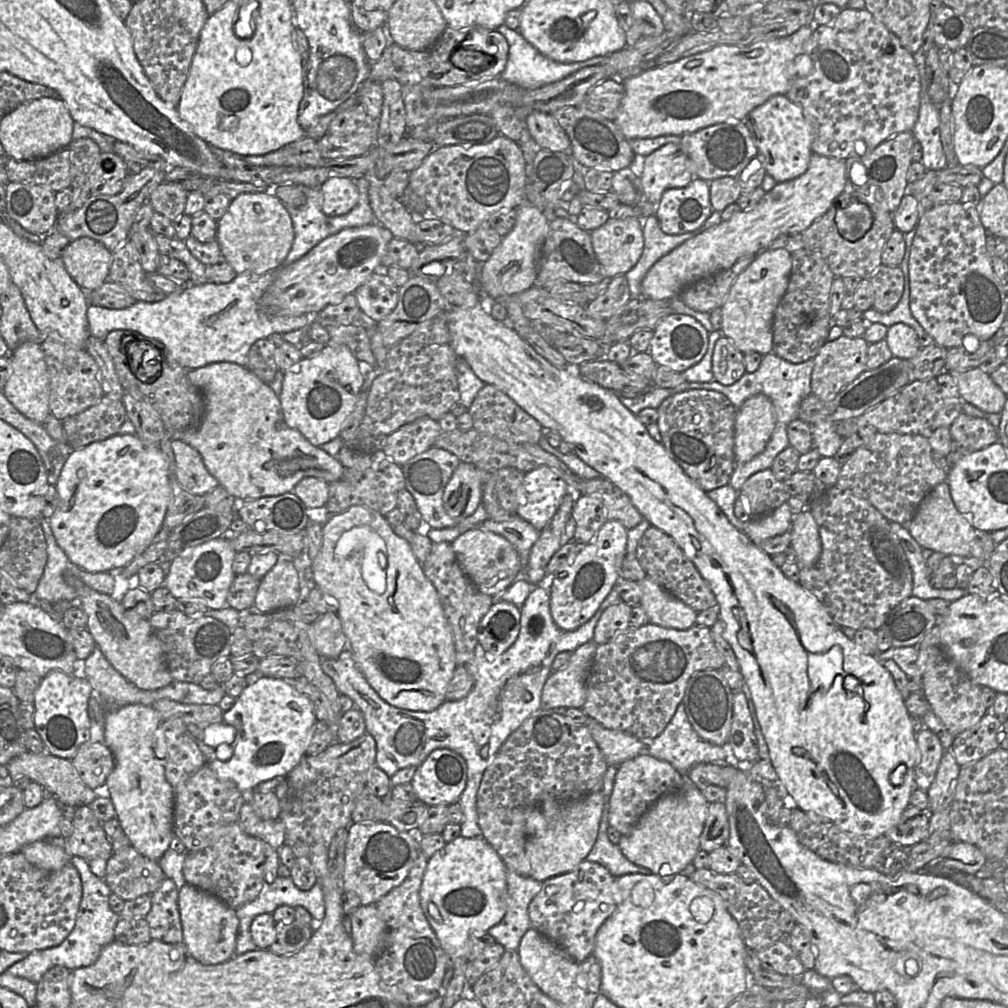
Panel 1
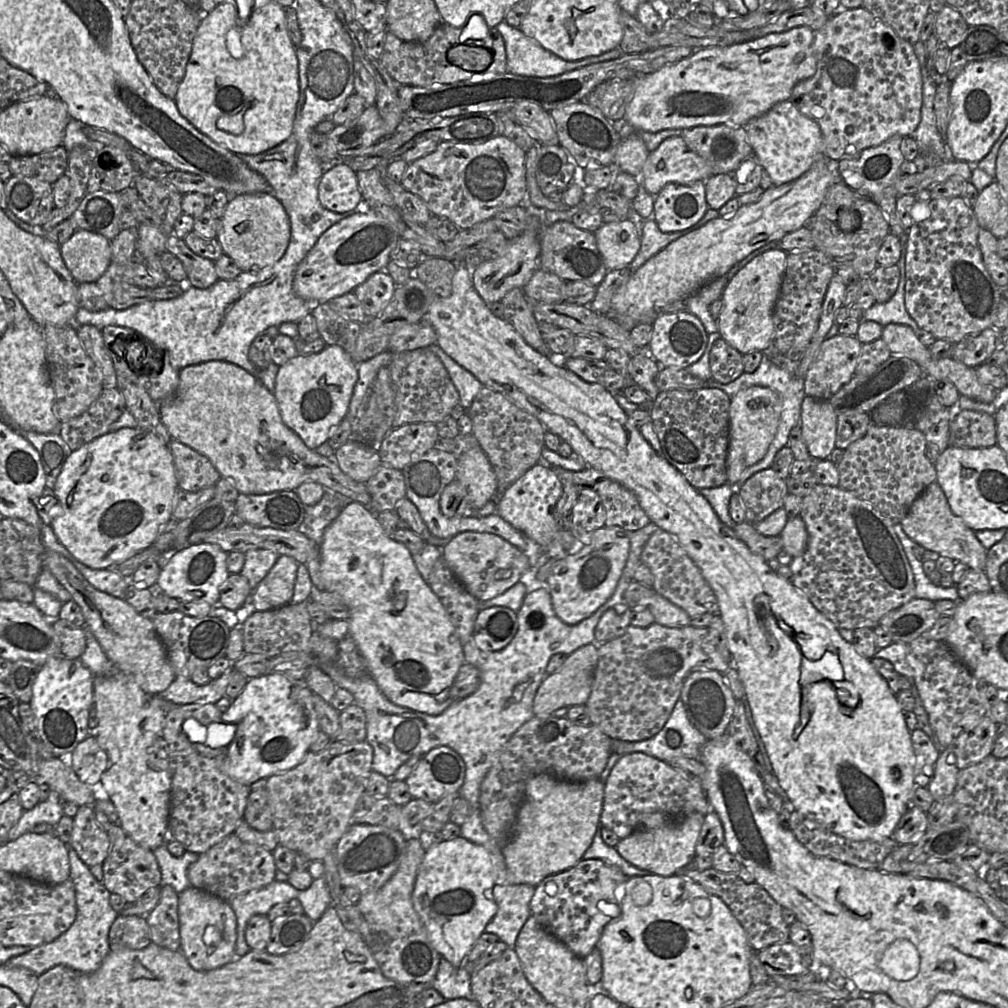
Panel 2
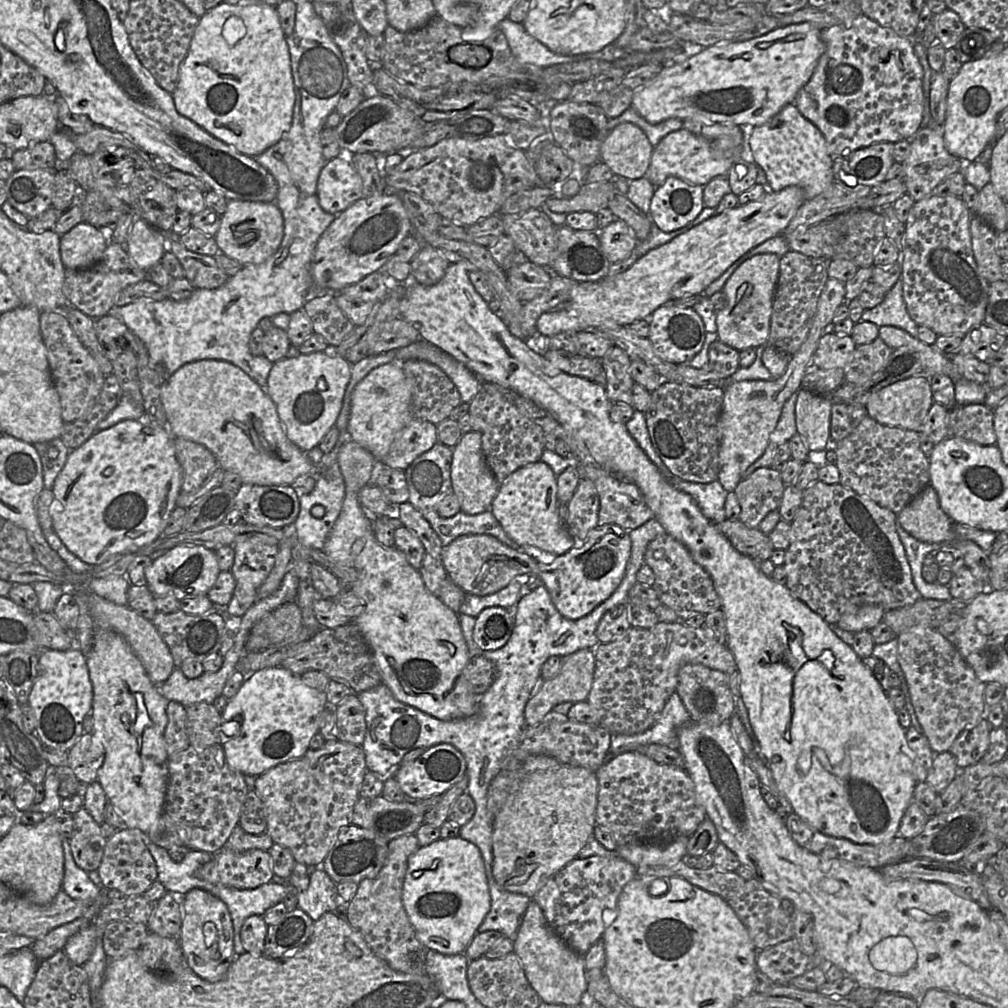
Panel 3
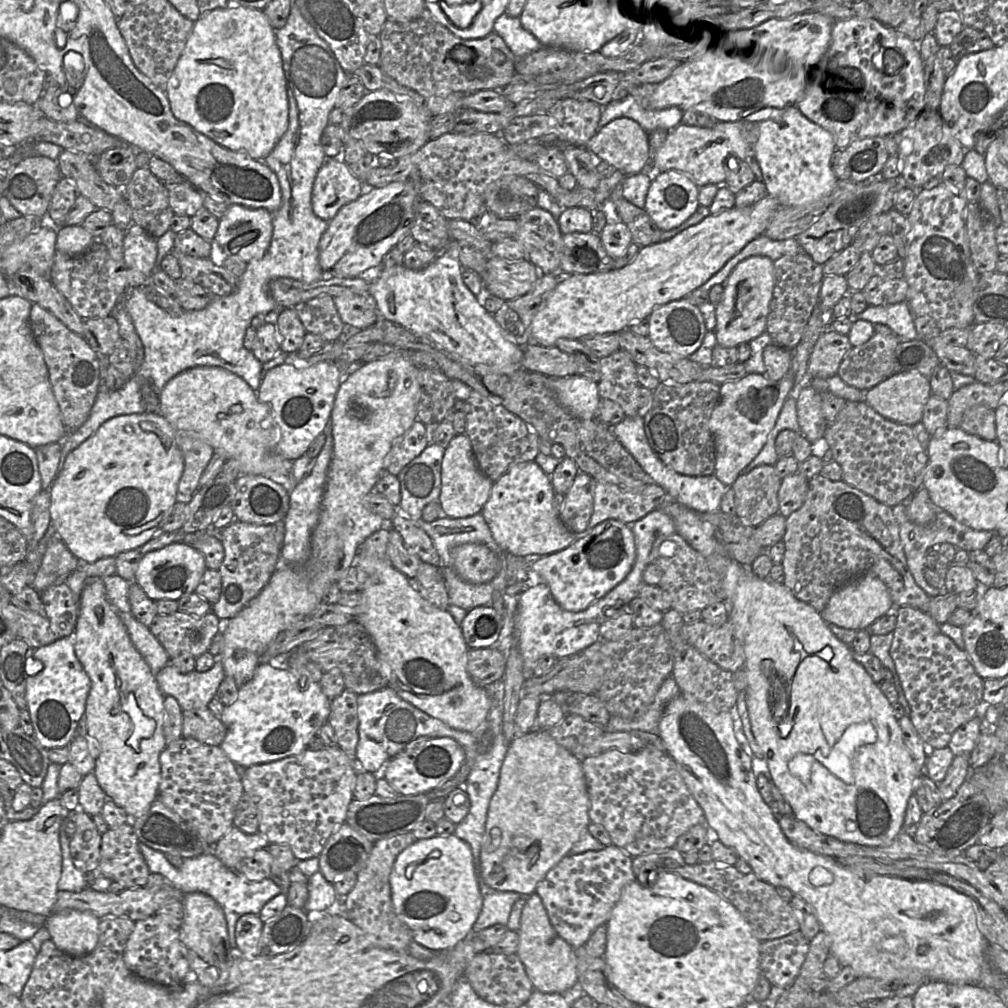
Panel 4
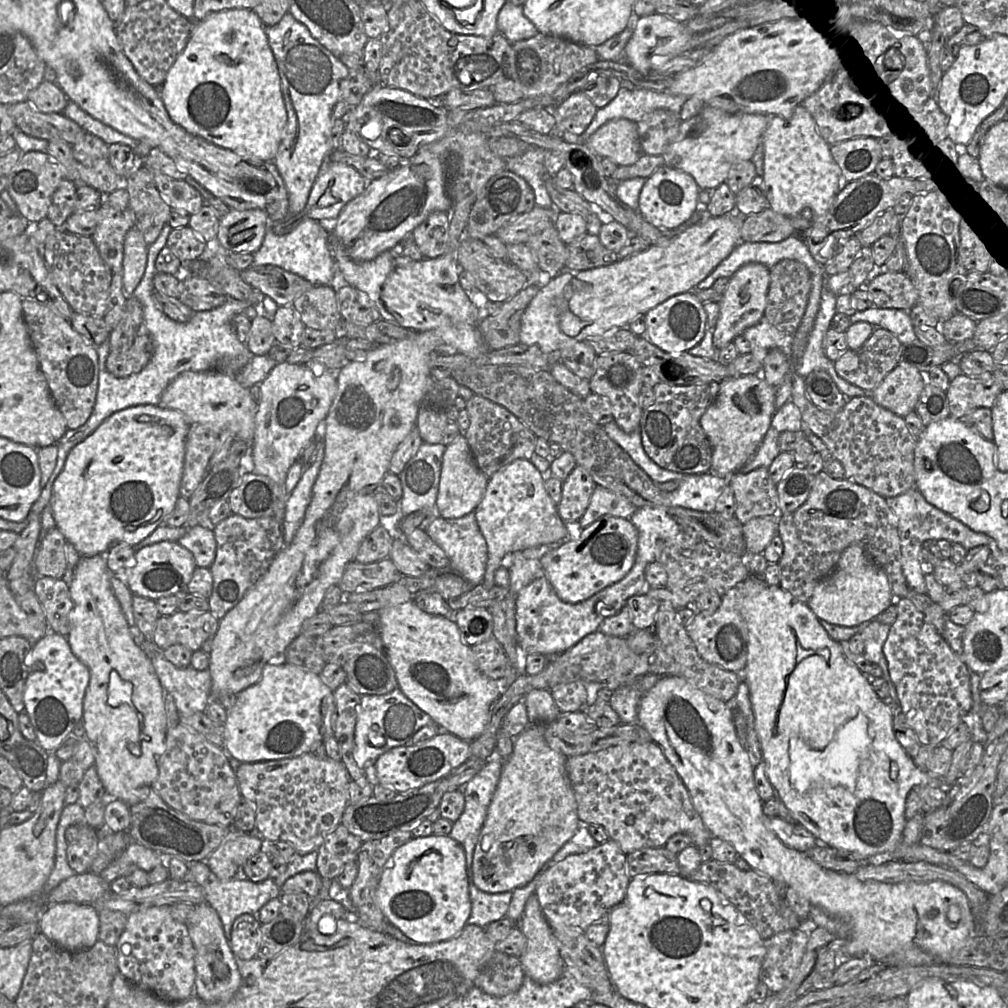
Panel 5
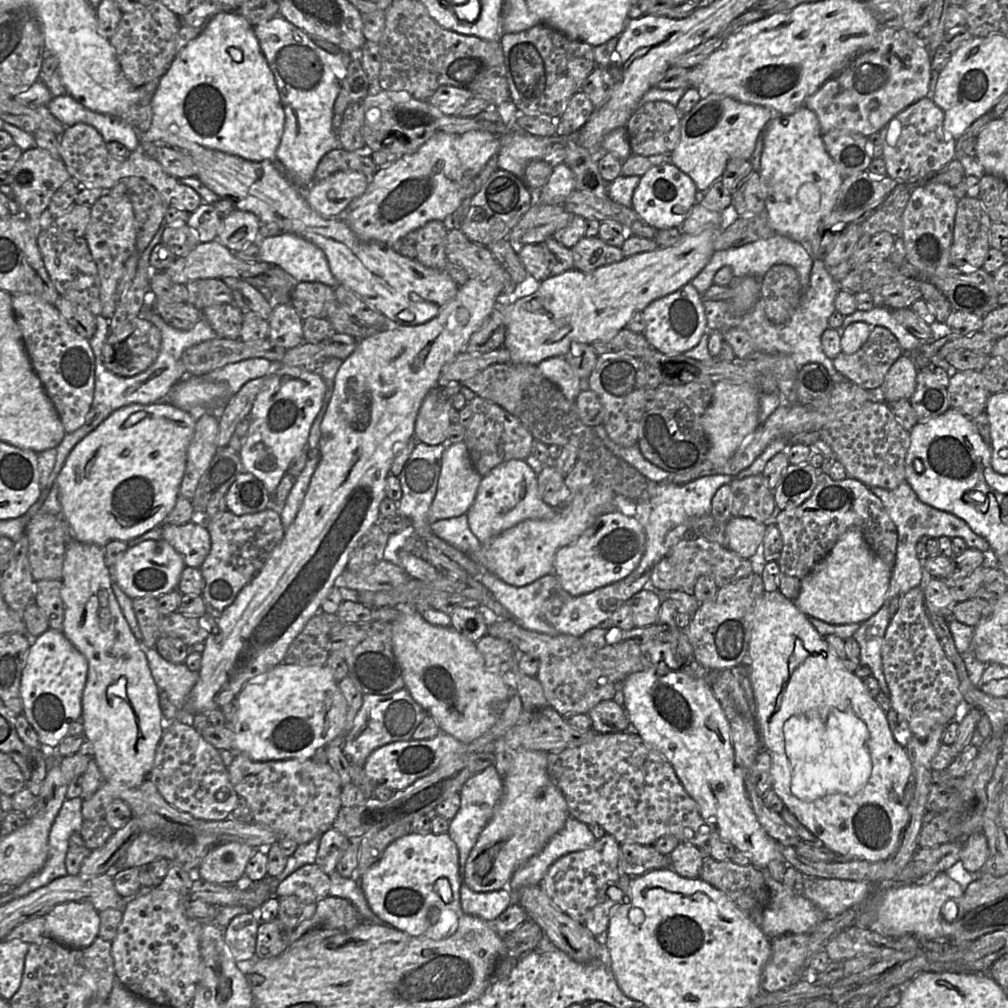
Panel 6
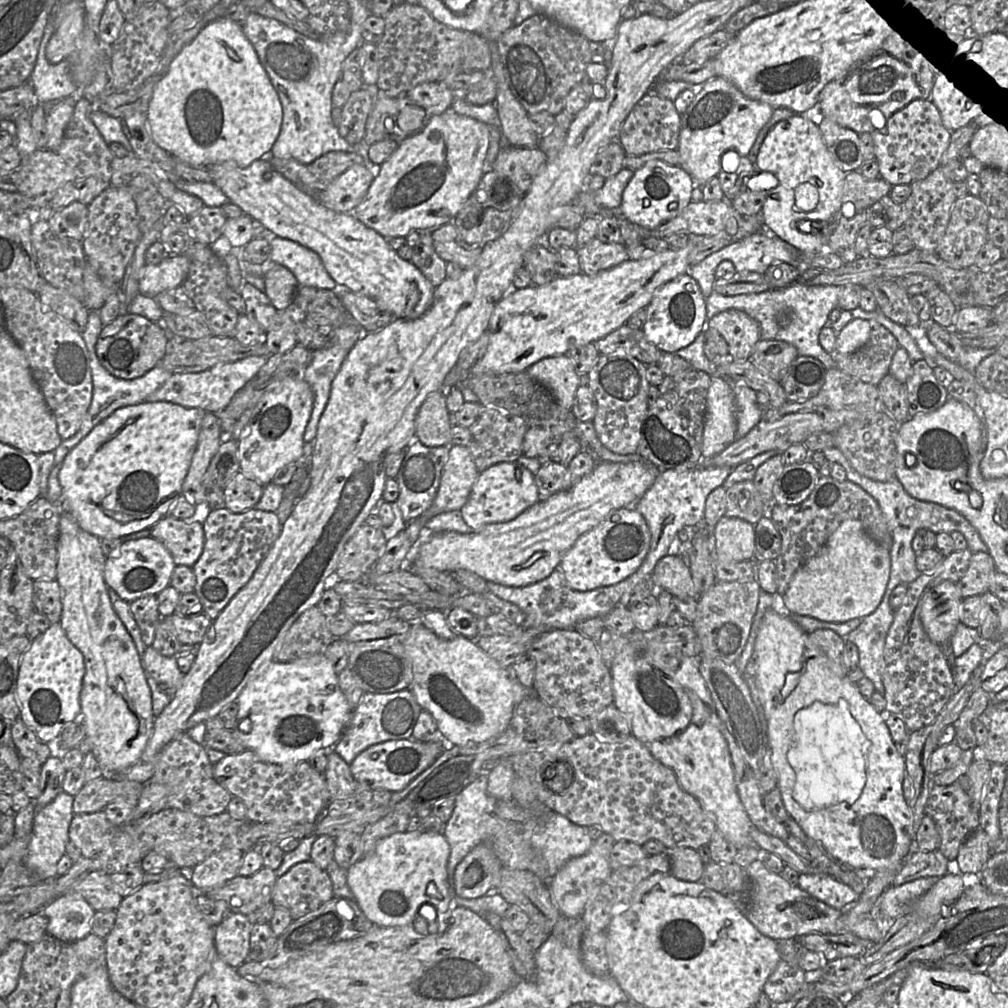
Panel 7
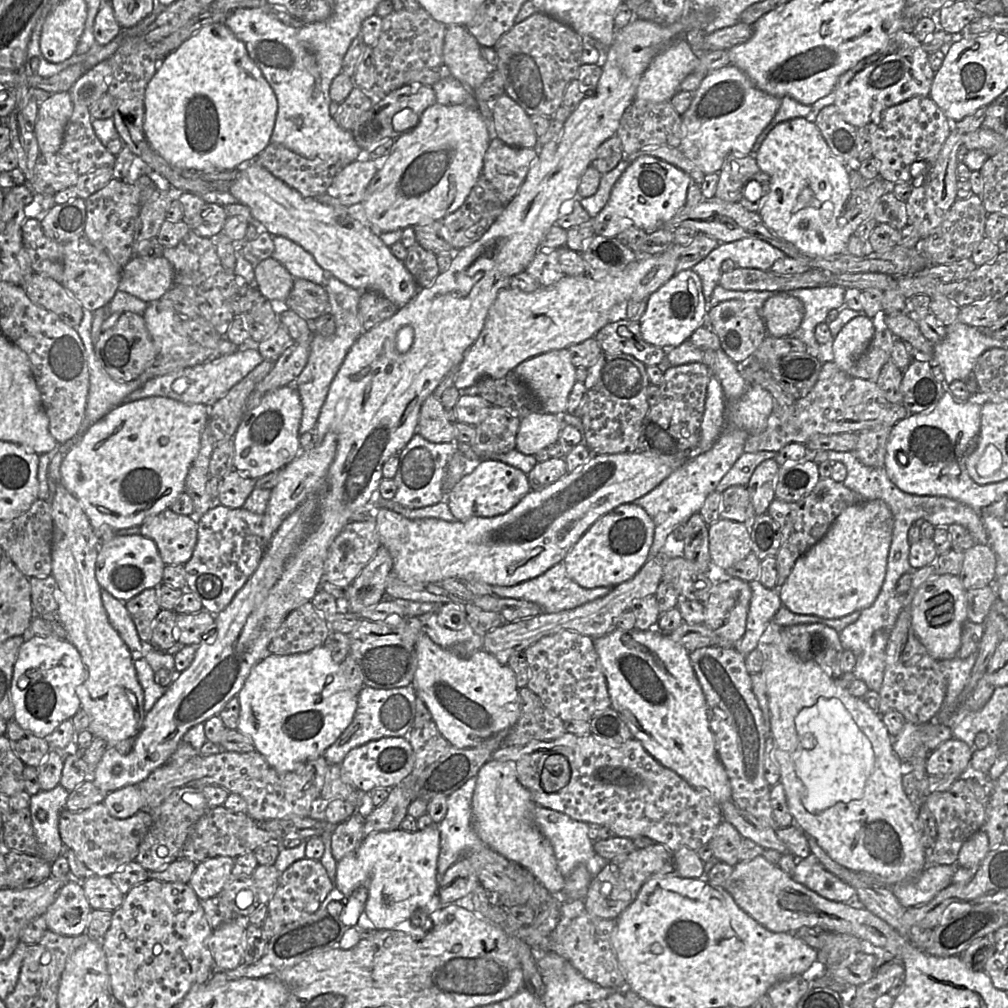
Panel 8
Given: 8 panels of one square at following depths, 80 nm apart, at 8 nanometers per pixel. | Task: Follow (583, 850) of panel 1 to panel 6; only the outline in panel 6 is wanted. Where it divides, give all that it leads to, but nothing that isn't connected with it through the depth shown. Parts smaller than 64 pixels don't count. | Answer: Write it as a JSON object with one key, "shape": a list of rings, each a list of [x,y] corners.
{"shape":[[[515,752],[509,772],[502,778],[502,796],[466,861],[463,882],[475,892],[506,888],[514,872],[538,854],[570,816],[566,800],[550,778],[548,752]]]}

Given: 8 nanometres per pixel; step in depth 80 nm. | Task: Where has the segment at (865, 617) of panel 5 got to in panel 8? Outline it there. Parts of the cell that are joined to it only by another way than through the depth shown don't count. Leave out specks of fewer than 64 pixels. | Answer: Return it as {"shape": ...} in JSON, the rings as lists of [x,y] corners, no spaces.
{"shape":[[[881,500],[863,501],[847,507],[835,519],[826,535],[795,563],[792,572],[779,588],[782,605],[796,614],[837,619],[870,607],[883,585],[893,531],[893,515]]]}

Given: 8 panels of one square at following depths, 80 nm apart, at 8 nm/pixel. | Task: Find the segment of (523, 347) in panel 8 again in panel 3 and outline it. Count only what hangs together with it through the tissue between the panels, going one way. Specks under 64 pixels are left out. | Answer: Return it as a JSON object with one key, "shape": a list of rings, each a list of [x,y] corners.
{"shape":[[[797,186],[766,193],[758,200],[716,214],[671,241],[654,248],[637,259],[626,271],[596,282],[581,282],[572,290],[570,300],[558,304],[549,312],[543,313],[537,323],[537,333],[550,338],[561,332],[579,333],[597,328],[628,327],[630,324],[647,320],[660,306],[672,303],[676,299],[703,291],[721,276],[735,261],[752,248],[766,240],[782,235],[798,208],[805,201],[804,193]]]}

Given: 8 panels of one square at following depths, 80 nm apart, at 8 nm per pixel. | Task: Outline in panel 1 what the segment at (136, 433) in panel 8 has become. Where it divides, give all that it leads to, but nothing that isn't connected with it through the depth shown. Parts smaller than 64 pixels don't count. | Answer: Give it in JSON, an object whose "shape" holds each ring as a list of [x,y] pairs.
{"shape":[[[116,434],[85,447],[72,449],[55,486],[59,494],[59,500],[56,510],[49,519],[52,533],[57,544],[71,562],[91,573],[108,572],[114,576],[116,572],[126,567],[134,558],[142,554],[162,528],[164,518],[171,504],[170,466],[167,457],[159,446],[147,445],[137,435]]]}

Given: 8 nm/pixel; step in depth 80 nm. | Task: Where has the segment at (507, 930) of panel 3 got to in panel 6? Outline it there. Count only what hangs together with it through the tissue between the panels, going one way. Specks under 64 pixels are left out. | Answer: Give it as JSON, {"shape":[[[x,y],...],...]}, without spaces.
{"shape":[[[462,881],[460,901],[464,913],[493,922],[512,904],[512,896],[507,888],[490,892],[475,892]]]}

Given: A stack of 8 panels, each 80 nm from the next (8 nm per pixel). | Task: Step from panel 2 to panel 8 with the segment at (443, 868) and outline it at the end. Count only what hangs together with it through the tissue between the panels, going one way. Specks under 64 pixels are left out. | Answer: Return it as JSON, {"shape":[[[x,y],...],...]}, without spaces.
{"shape":[[[435,823],[416,832],[399,828],[372,833],[363,838],[354,852],[337,861],[335,887],[345,897],[352,896],[359,887],[366,888],[362,922],[373,923],[377,929],[394,928],[419,910],[429,916],[443,906],[437,881],[439,852],[440,834]]]}

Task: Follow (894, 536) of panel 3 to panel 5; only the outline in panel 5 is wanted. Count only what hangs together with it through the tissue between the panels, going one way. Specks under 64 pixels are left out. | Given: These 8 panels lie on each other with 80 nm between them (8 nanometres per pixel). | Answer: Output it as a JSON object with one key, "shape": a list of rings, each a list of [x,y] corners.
{"shape":[[[822,470],[815,476],[805,503],[779,517],[778,536],[783,542],[783,555],[777,563],[781,572],[779,585],[796,600],[807,604],[817,584],[833,572],[841,553],[848,546],[858,544],[884,570],[894,598],[897,601],[902,598],[911,600],[943,637],[947,614],[927,594],[912,590],[906,582],[902,571],[897,517],[885,498],[845,478],[831,478]]]}

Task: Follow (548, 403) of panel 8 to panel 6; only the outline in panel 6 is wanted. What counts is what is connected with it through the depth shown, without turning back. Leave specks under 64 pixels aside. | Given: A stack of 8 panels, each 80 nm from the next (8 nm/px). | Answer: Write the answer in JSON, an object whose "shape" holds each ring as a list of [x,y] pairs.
{"shape":[[[550,357],[539,364],[538,370],[548,380],[556,384],[565,398],[574,402],[580,393],[580,378],[574,373],[573,369],[565,357]]]}

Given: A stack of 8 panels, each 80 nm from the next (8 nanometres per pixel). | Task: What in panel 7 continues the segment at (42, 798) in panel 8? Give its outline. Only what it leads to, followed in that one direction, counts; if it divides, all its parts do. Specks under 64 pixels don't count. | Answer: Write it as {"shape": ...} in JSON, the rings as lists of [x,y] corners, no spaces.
{"shape":[[[62,791],[50,803],[39,807],[35,812],[28,853],[22,862],[41,881],[52,880],[57,876],[57,863],[65,854],[69,841],[69,826],[74,816],[73,800],[74,796]]]}

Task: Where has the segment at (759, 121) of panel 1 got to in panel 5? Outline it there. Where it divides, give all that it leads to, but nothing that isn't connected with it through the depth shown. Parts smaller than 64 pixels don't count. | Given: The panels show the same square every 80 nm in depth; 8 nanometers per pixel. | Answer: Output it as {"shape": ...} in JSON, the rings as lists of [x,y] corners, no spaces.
{"shape":[[[798,105],[790,118],[768,116],[763,134],[763,182],[768,207],[785,216],[802,216],[813,224],[830,208],[837,193],[847,183],[830,153],[830,145],[821,137],[810,113]]]}

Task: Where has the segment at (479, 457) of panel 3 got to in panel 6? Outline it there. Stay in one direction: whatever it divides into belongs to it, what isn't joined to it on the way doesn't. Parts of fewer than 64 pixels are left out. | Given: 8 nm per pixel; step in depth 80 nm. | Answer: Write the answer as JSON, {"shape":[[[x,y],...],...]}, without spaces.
{"shape":[[[465,442],[447,445],[442,455],[442,465],[436,495],[427,513],[431,525],[441,519],[458,517],[467,513],[472,505],[482,476],[474,468]]]}

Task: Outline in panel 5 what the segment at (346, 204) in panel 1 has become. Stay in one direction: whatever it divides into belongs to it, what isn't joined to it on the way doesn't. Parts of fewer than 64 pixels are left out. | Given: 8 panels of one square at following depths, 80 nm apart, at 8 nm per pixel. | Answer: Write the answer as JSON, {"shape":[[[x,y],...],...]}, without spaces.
{"shape":[[[325,158],[319,175],[317,176],[303,212],[296,215],[287,215],[279,221],[271,221],[271,229],[277,235],[291,232],[305,217],[315,220],[337,219],[342,208],[353,198],[360,195],[368,186],[369,181],[354,167],[341,162],[331,162]]]}

